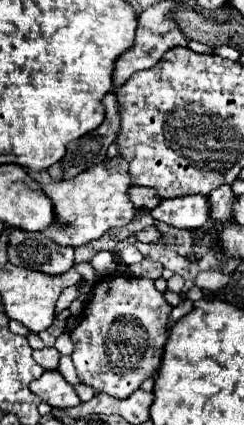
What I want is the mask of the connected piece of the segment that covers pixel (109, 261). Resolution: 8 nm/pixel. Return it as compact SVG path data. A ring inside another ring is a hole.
M102 251L97 253L92 261L91 265L95 270L102 274L112 273L114 268L116 270L117 263L114 263L114 257L110 252Z

